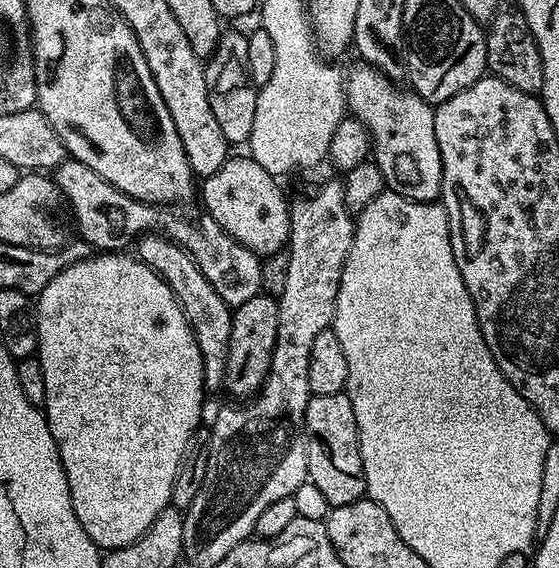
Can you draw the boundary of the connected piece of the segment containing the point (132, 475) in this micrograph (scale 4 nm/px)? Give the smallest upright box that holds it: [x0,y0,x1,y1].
[37,253,205,549]

